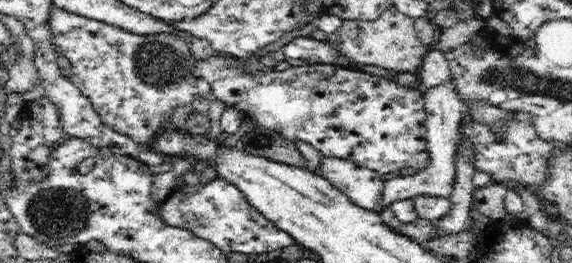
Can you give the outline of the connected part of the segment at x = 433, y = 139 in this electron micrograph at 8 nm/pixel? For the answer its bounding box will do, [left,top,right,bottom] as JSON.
[375,77,464,213]

